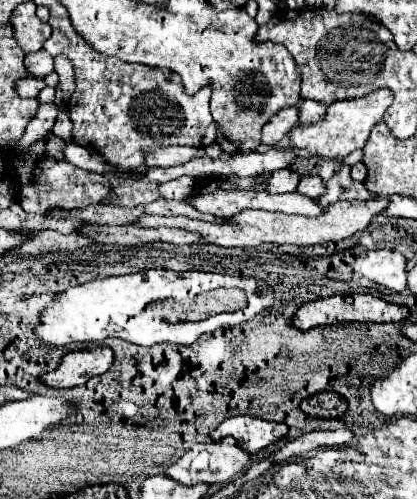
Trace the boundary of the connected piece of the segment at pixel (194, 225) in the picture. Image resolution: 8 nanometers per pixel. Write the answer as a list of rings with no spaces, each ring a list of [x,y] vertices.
[[[375,197],[367,201],[337,201],[327,207],[327,211],[321,217],[293,217],[283,213],[269,213],[269,211],[251,211],[239,213],[237,217],[231,217],[229,223],[207,223],[187,217],[159,217],[159,215],[145,215],[137,221],[141,227],[177,227],[177,229],[189,229],[195,233],[201,233],[207,241],[223,247],[255,247],[261,243],[279,243],[279,245],[319,245],[319,243],[337,243],[347,237],[351,237],[357,231],[363,231],[369,227],[371,219],[379,213],[383,213],[389,207],[389,197]]]

